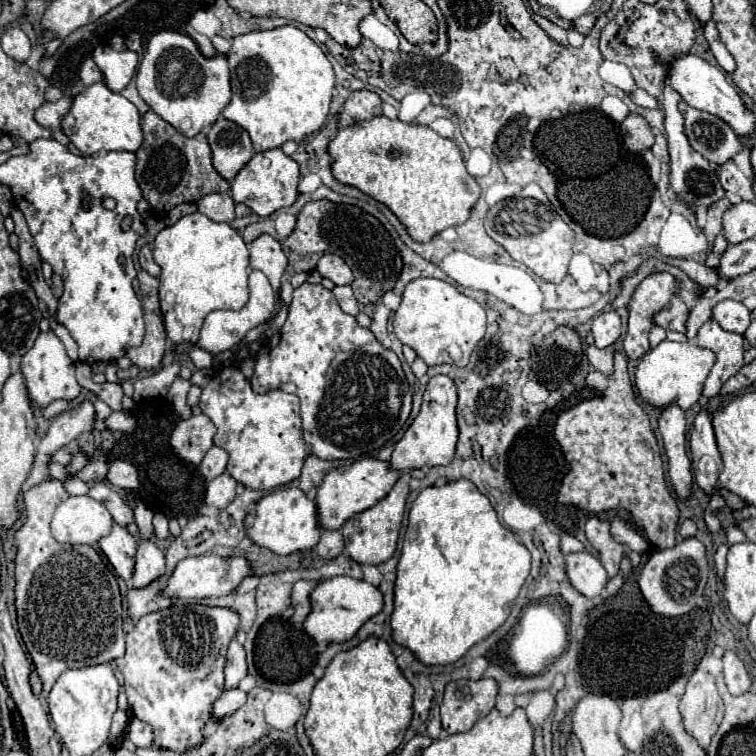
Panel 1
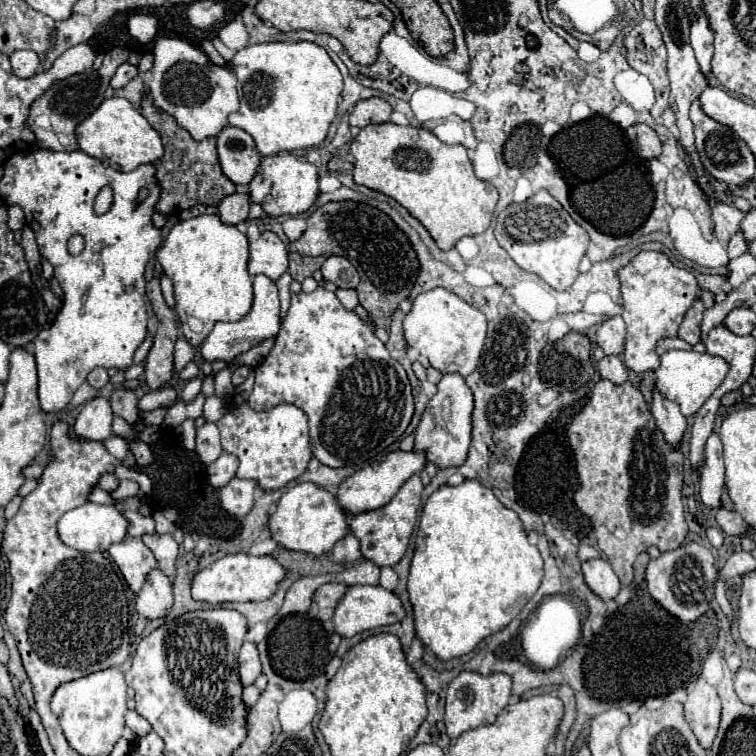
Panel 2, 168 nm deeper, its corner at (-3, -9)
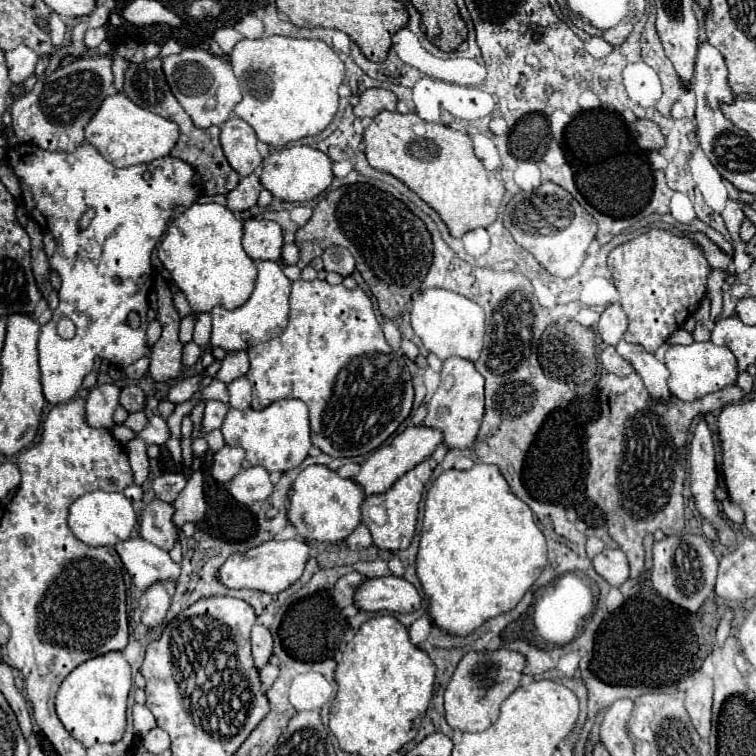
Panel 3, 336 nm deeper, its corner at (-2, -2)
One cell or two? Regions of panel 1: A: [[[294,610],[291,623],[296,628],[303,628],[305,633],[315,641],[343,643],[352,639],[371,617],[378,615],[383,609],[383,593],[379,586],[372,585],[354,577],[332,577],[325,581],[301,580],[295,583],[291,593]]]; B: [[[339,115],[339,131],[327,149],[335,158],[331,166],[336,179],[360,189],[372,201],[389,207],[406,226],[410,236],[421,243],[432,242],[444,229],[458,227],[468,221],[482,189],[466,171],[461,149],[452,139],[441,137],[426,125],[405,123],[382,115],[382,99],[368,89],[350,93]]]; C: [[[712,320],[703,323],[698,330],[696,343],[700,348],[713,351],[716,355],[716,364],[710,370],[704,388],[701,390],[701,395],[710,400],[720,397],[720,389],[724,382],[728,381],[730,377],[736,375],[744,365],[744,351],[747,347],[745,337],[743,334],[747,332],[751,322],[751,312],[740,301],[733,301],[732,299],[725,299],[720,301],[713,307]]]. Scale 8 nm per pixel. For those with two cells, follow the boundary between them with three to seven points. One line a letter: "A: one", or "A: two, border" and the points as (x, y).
A: two, border (319, 582), (310, 593), (311, 611), (304, 618), (302, 626)
B: two, border (381, 115), (358, 120), (339, 128)
C: two, border (712, 319), (723, 328), (742, 335)

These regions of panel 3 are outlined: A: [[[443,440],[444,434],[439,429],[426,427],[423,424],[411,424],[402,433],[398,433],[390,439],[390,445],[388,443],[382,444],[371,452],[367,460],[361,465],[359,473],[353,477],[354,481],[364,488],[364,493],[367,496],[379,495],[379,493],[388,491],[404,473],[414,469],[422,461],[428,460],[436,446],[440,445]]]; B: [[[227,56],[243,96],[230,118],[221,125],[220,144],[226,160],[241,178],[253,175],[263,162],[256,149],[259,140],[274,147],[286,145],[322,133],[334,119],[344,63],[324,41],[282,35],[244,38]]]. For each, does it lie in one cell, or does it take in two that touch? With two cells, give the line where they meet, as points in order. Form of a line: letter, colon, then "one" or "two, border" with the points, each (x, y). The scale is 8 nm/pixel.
A: one
B: two, border (232, 114), (239, 116), (259, 139)

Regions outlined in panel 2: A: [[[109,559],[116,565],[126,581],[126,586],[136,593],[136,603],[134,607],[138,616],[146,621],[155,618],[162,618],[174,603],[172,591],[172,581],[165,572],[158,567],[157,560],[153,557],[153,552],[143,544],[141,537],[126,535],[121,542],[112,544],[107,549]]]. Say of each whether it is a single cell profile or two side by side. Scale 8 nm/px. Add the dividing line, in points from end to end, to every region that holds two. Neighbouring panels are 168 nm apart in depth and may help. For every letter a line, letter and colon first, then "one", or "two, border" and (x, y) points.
A: two, border (157, 567), (144, 578), (142, 586), (136, 593)

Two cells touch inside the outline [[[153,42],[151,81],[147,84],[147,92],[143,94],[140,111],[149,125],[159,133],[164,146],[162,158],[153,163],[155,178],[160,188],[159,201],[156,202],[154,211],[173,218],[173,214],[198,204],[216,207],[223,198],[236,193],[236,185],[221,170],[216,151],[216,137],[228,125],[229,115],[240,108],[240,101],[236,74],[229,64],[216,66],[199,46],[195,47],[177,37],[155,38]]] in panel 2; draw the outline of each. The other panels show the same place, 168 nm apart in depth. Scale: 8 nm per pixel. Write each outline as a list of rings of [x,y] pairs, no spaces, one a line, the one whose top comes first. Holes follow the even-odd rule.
[[[177,37],[155,38],[153,42],[151,81],[146,88],[151,103],[171,115],[196,142],[217,137],[228,125],[229,115],[240,108],[237,78],[232,68],[229,64],[216,66],[199,46]]]
[[[147,92],[143,95],[141,114],[159,133],[164,146],[162,158],[153,163],[156,170],[155,178],[160,188],[159,201],[156,202],[154,211],[173,218],[173,214],[181,213],[198,204],[216,207],[223,198],[235,194],[236,185],[221,170],[216,151],[216,137],[196,142],[187,130],[177,125],[171,115],[155,108]]]

